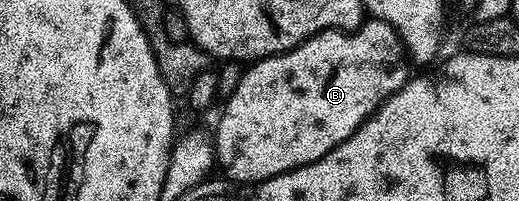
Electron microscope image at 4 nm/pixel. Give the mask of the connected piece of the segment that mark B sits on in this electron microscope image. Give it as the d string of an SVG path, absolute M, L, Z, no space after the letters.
M369 17L361 22L355 32L347 30L324 30L321 34L315 34L313 38L307 38L301 46L295 46L287 54L275 54L269 58L259 59L247 67L234 92L223 103L224 111L220 114L220 123L214 129L214 145L216 148L216 160L219 169L224 169L229 179L237 184L255 184L266 178L273 178L279 174L290 172L294 168L302 168L311 162L322 160L338 144L342 144L350 135L361 126L367 118L372 117L381 104L392 94L396 94L404 86L410 77L410 58L406 53L406 47L396 34L396 29L386 24L380 18Z

